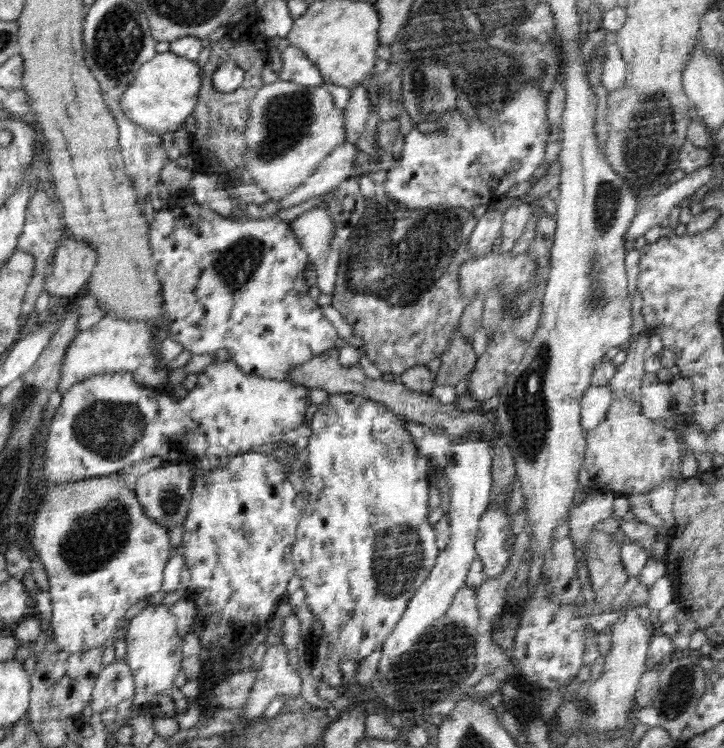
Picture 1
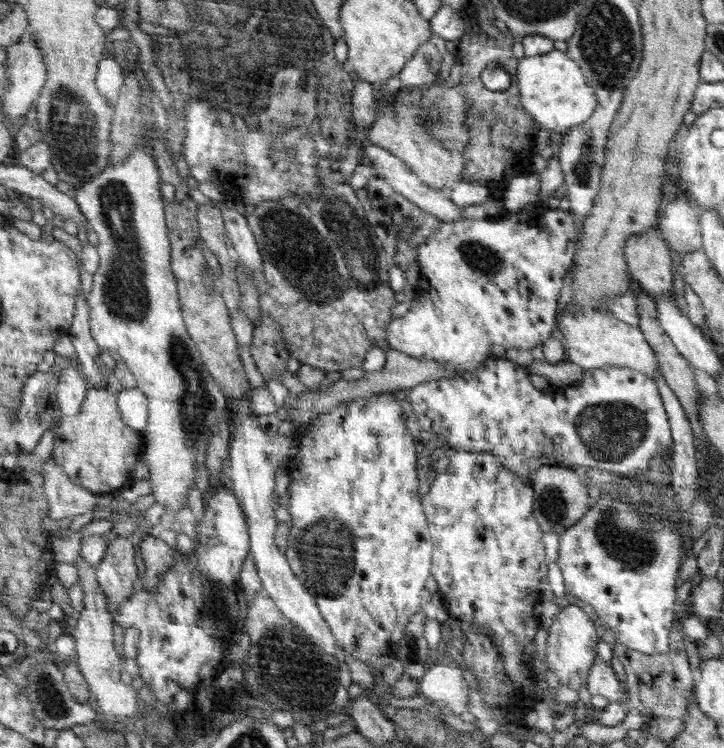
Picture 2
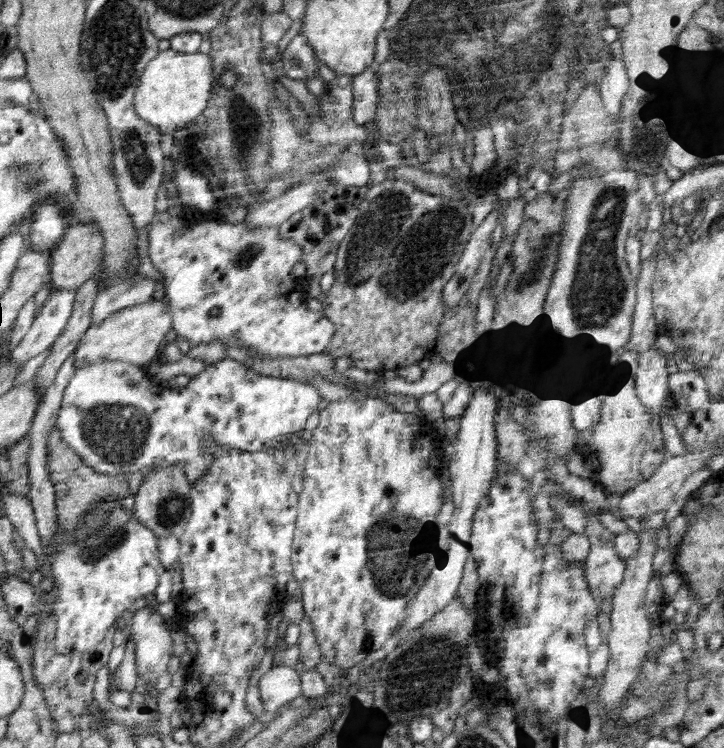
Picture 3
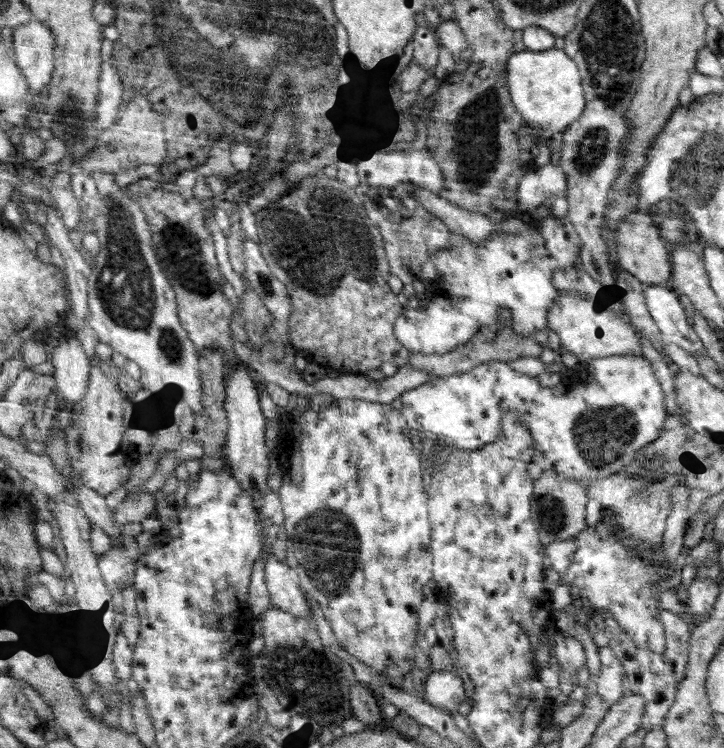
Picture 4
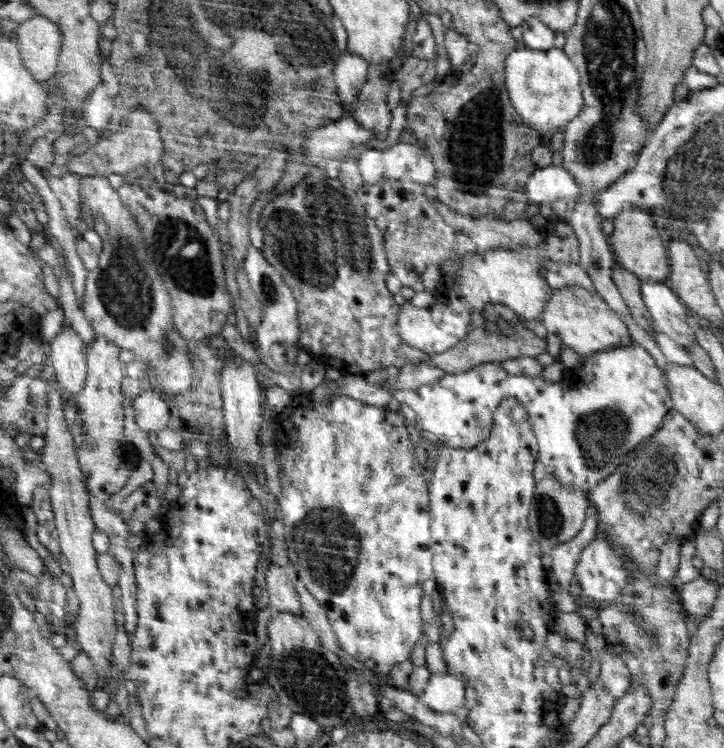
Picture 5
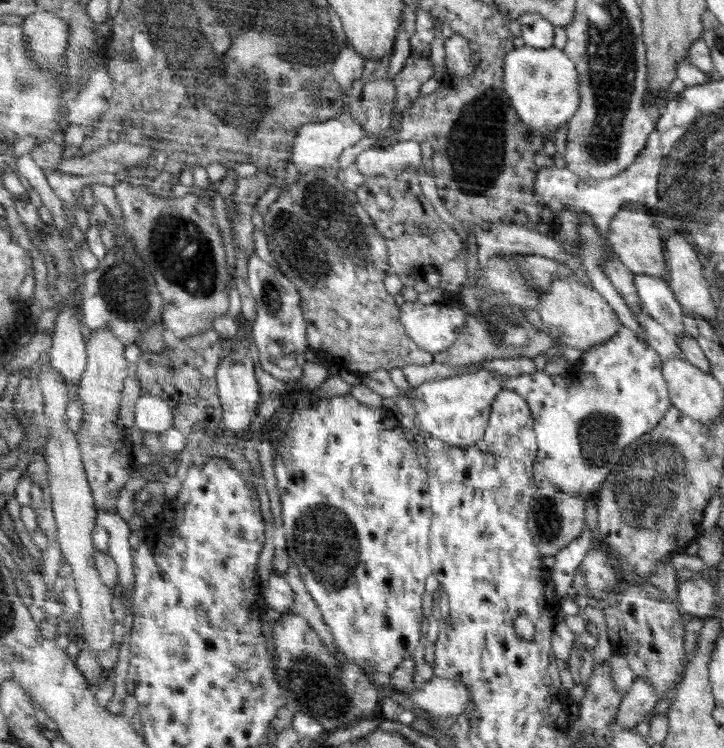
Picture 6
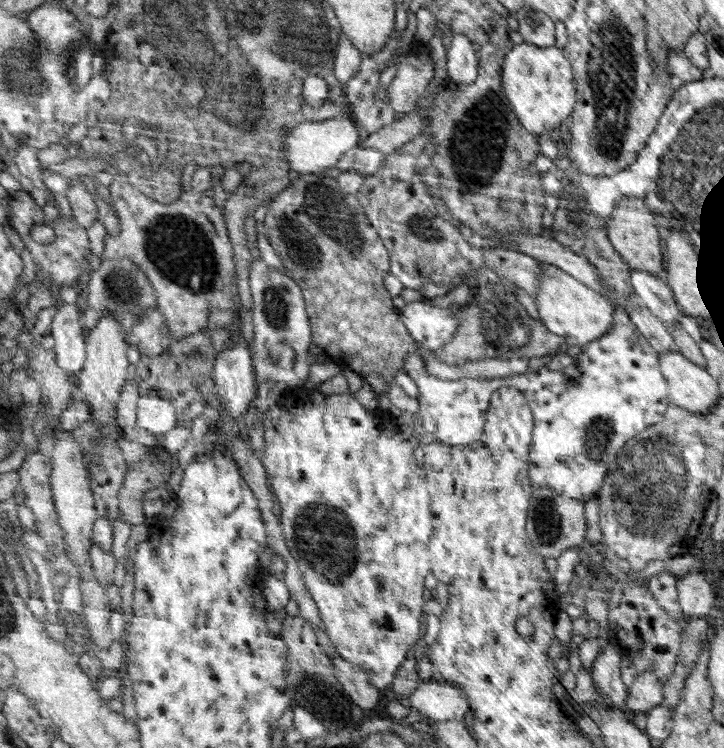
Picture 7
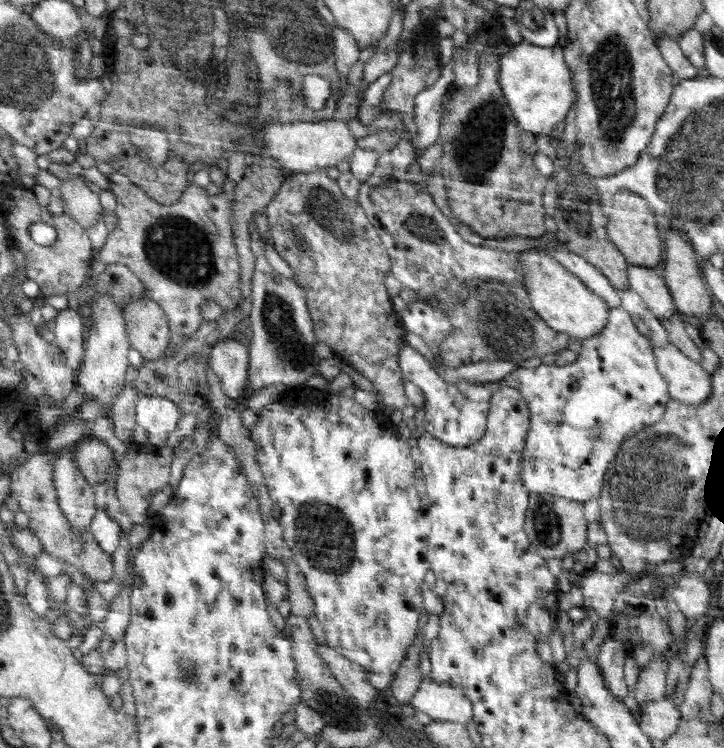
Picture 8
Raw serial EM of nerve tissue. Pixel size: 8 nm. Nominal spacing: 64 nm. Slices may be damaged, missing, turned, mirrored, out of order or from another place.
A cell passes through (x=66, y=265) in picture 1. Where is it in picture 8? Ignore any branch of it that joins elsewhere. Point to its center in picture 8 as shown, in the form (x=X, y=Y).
(x=631, y=225)

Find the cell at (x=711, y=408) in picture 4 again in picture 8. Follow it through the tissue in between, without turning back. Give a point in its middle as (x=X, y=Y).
(x=688, y=383)

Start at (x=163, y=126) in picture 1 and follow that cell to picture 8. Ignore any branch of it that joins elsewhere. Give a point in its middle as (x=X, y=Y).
(x=535, y=80)

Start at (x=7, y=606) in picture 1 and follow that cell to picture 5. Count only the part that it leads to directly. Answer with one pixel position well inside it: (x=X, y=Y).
(x=697, y=599)

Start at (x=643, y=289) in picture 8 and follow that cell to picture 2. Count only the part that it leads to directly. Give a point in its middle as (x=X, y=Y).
(x=678, y=327)

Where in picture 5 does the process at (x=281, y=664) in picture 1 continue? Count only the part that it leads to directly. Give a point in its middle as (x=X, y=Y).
(x=445, y=693)

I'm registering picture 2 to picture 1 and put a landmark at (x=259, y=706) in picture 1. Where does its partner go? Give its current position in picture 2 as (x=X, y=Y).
(x=464, y=706)

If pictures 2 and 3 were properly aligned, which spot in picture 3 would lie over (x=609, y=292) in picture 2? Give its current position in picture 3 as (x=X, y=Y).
(x=114, y=292)

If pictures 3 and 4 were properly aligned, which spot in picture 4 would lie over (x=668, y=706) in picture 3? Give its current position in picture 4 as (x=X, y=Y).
(x=55, y=706)

